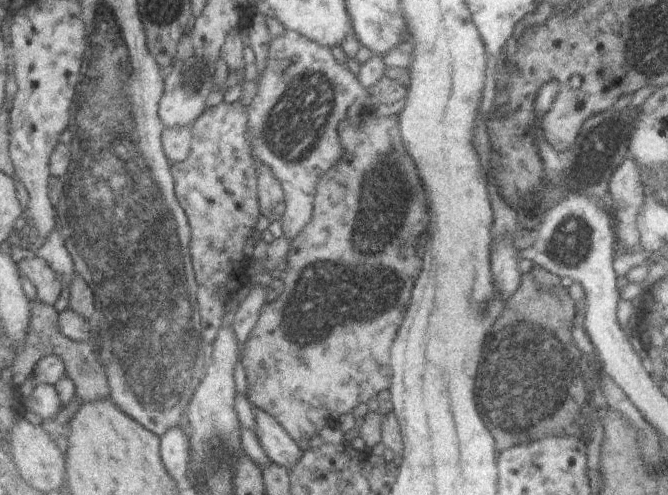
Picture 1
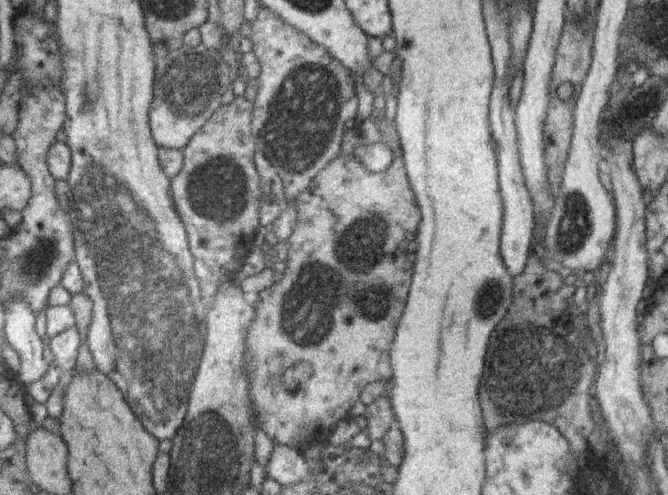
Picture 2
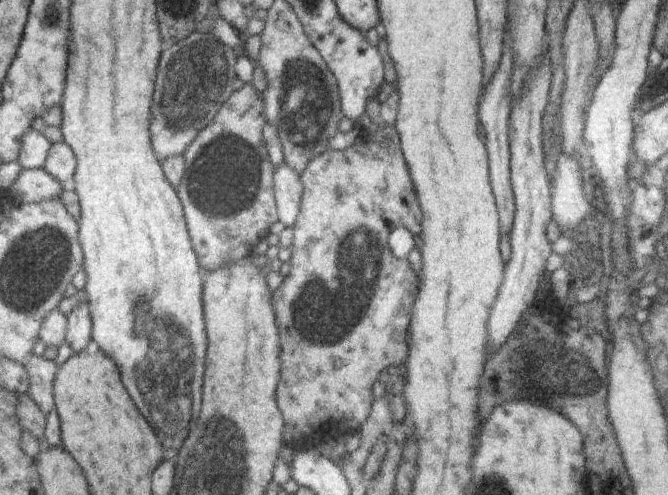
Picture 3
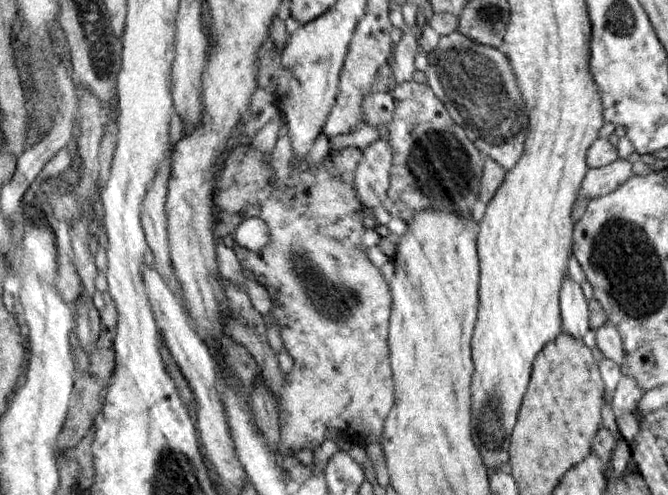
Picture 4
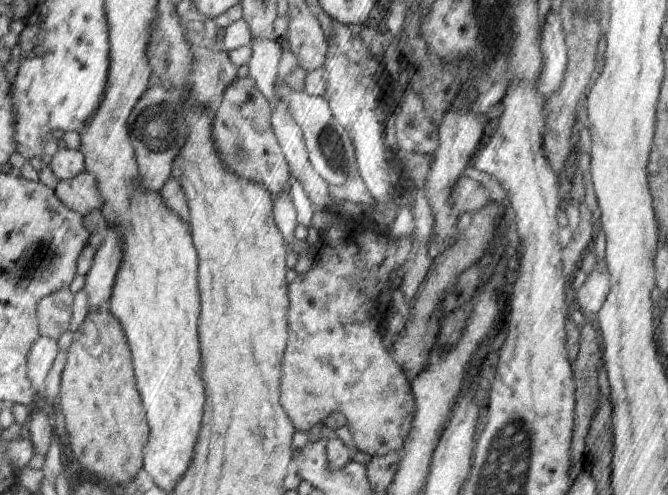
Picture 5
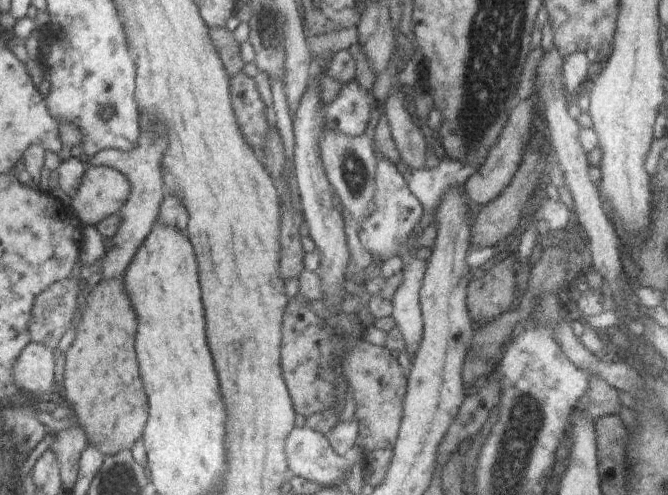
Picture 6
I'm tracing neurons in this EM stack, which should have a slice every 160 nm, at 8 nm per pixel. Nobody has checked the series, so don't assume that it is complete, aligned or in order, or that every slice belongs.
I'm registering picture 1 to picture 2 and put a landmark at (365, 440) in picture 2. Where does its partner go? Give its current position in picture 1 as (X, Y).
(368, 441)

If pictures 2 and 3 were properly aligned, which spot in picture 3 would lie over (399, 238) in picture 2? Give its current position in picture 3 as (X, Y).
(398, 236)

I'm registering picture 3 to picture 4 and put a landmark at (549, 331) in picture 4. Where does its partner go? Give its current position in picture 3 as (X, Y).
(114, 329)

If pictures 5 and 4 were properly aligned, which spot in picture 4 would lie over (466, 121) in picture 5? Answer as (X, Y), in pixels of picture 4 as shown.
(196, 118)

